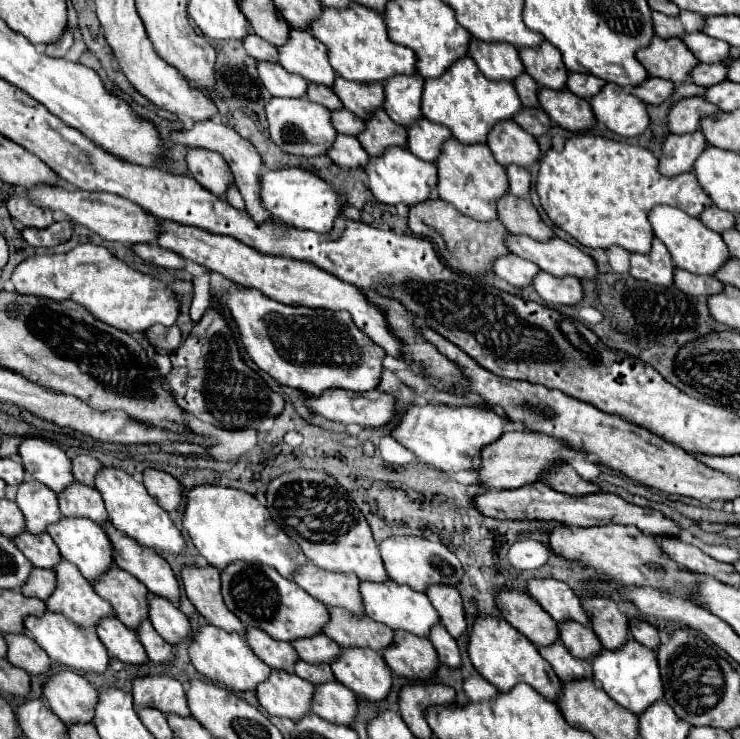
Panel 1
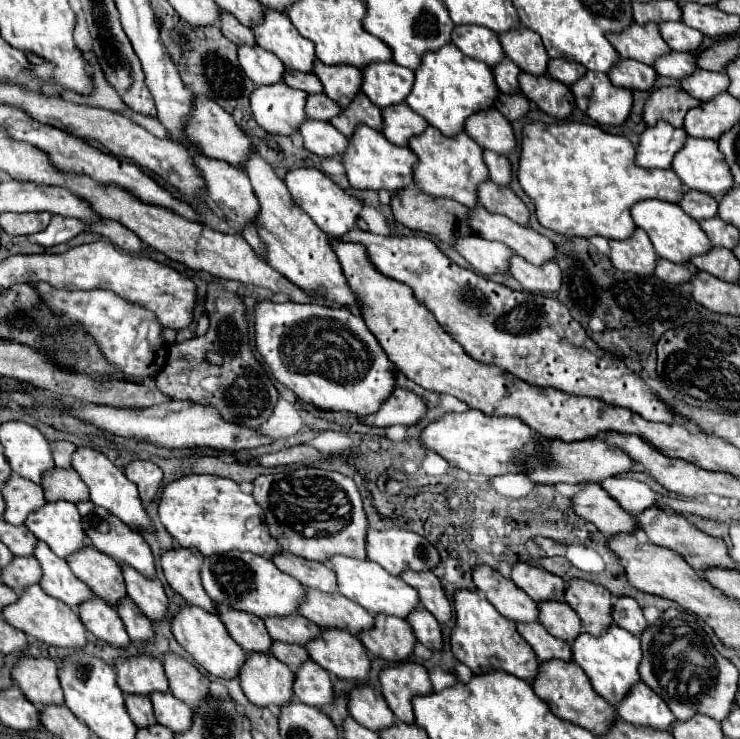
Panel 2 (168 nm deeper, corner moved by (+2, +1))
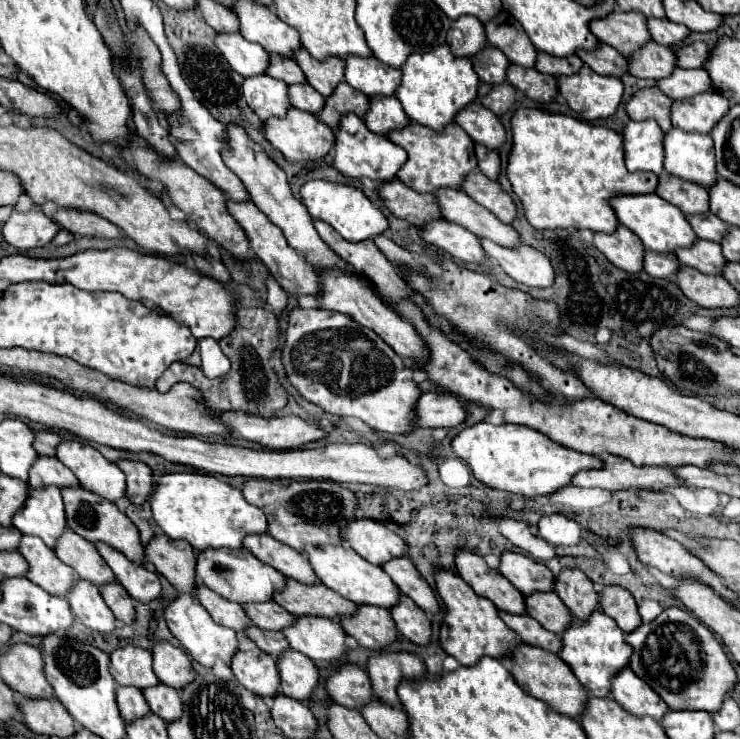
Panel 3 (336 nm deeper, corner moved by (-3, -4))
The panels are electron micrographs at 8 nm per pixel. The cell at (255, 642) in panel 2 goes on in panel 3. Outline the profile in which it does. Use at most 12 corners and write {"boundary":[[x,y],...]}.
{"boundary":[[197,584],[201,606],[217,624],[235,632],[251,626],[241,604]]}

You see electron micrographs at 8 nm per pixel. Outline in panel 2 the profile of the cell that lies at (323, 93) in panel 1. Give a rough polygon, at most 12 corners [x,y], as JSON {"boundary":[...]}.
{"boundary":[[288,69],[284,83],[308,95],[322,93],[322,83],[312,73]]}

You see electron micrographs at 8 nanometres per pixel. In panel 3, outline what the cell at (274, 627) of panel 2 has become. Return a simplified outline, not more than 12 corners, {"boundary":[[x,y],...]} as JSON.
{"boundary":[[273,600],[243,604],[249,620],[263,630],[281,630],[295,616]]}

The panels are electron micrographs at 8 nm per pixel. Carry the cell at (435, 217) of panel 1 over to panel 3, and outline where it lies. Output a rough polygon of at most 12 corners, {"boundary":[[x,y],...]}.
{"boundary":[[401,180],[377,188],[385,206],[413,226],[441,218],[431,194]]}

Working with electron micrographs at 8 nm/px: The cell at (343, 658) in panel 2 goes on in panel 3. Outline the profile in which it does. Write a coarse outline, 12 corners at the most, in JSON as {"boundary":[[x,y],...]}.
{"boundary":[[295,618],[281,632],[313,662],[339,662],[347,650],[341,624]]}

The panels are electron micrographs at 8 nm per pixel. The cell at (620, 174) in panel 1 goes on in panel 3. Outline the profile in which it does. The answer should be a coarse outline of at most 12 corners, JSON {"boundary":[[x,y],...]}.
{"boundary":[[517,108],[507,178],[533,228],[617,228],[655,192],[621,136]]}

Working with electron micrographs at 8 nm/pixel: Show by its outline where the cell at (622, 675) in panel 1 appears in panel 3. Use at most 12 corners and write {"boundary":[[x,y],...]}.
{"boundary":[[601,610],[573,618],[559,658],[605,698],[629,664],[623,630]]}

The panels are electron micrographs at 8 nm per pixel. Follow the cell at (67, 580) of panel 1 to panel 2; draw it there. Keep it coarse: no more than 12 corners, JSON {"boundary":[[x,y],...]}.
{"boundary":[[38,541],[40,587],[72,611],[94,591],[70,571],[68,561]]}

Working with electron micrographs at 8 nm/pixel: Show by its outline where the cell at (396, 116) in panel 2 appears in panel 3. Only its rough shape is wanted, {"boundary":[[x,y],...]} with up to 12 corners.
{"boundary":[[371,96],[363,122],[387,134],[409,118],[395,96]]}

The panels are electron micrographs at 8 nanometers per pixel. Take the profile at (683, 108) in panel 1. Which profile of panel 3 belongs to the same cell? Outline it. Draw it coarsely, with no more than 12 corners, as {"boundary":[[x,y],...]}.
{"boundary":[[657,86],[637,90],[625,104],[631,120],[653,118],[671,128],[667,98]]}

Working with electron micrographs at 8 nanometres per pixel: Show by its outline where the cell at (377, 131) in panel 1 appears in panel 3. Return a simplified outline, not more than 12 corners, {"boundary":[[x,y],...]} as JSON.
{"boundary":[[337,84],[317,114],[321,122],[337,128],[339,116],[363,116],[369,100],[363,92]]}

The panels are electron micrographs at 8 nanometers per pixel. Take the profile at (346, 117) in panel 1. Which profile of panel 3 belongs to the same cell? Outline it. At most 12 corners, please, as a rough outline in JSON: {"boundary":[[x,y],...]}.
{"boundary":[[291,84],[295,108],[317,114],[325,98],[309,84]]}

